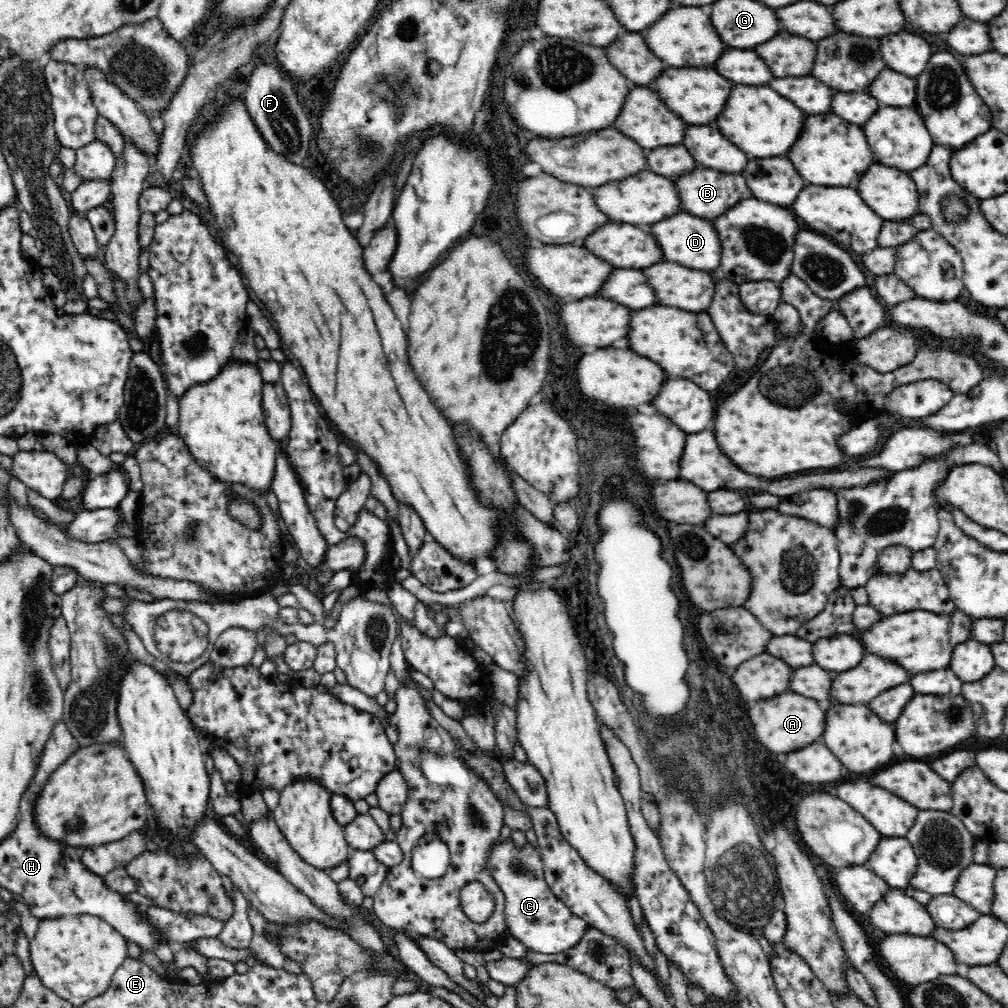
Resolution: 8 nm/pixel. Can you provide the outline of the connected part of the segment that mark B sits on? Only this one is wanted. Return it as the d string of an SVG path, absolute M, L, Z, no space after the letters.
M696 168L694 172L680 176L676 180L676 190L678 190L678 196L680 196L682 210L688 212L688 214L700 216L700 218L716 218L722 212L726 212L728 208L732 208L734 204L738 204L740 200L752 198L752 192L746 186L744 176L724 174L724 172L716 172L716 170L708 170L708 168L706 170Z

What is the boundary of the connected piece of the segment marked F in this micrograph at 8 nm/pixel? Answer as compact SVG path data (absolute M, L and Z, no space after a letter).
M262 64L256 68L250 78L250 84L244 98L249 116L252 118L258 132L270 149L278 156L282 154L294 164L304 164L308 156L308 144L312 136L312 124L304 114L298 98L292 90L292 80L282 76L282 71L272 64Z

